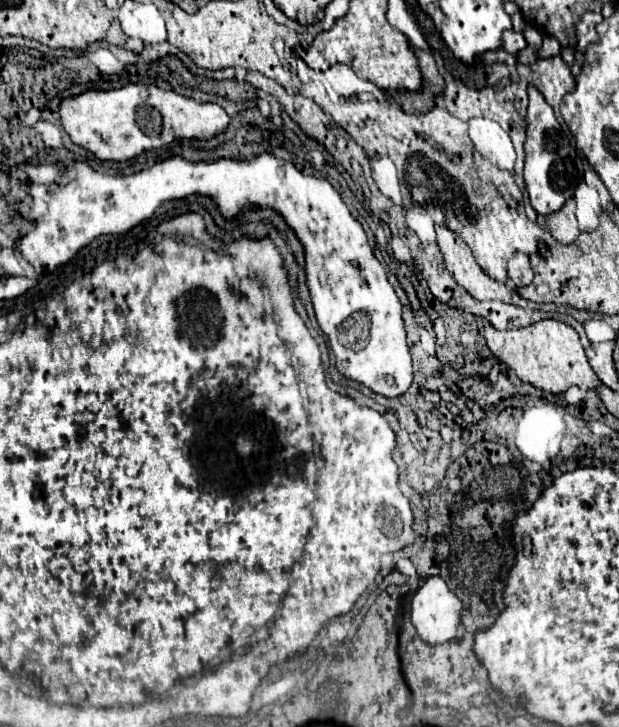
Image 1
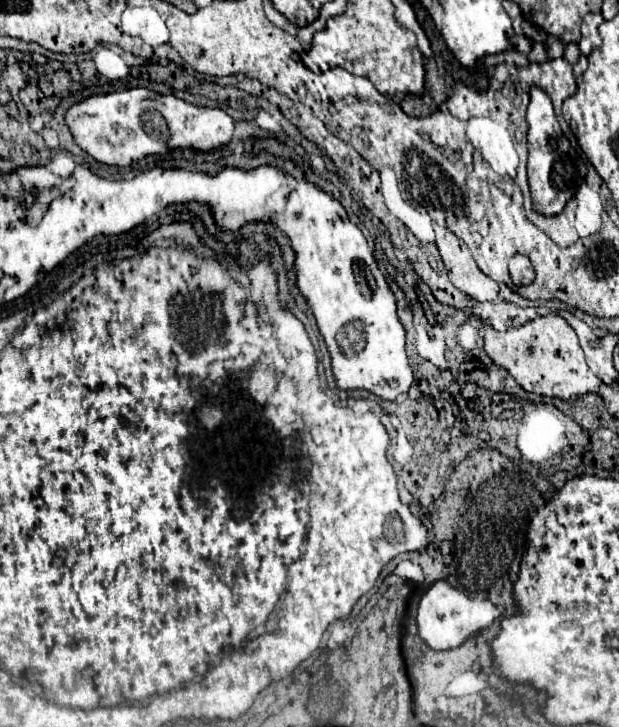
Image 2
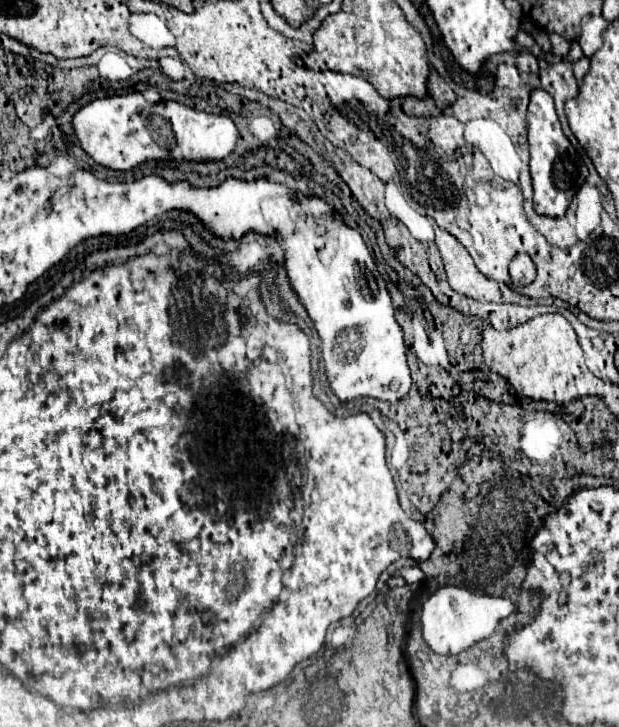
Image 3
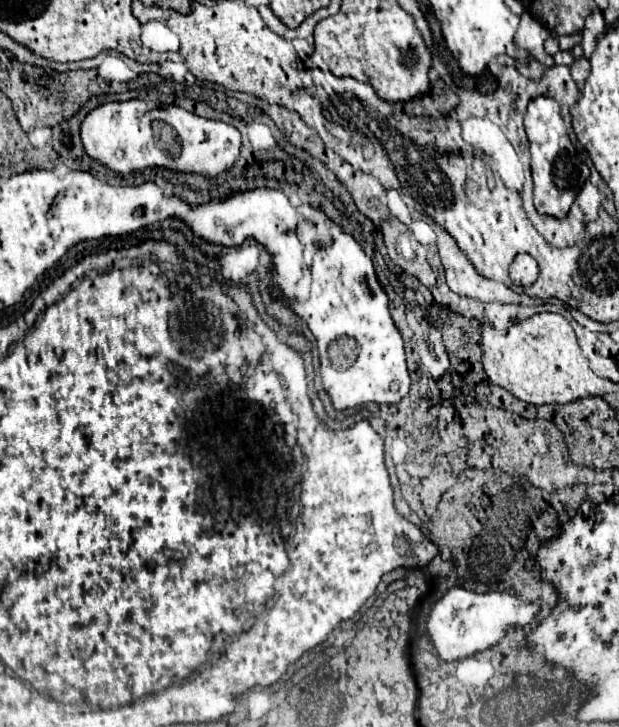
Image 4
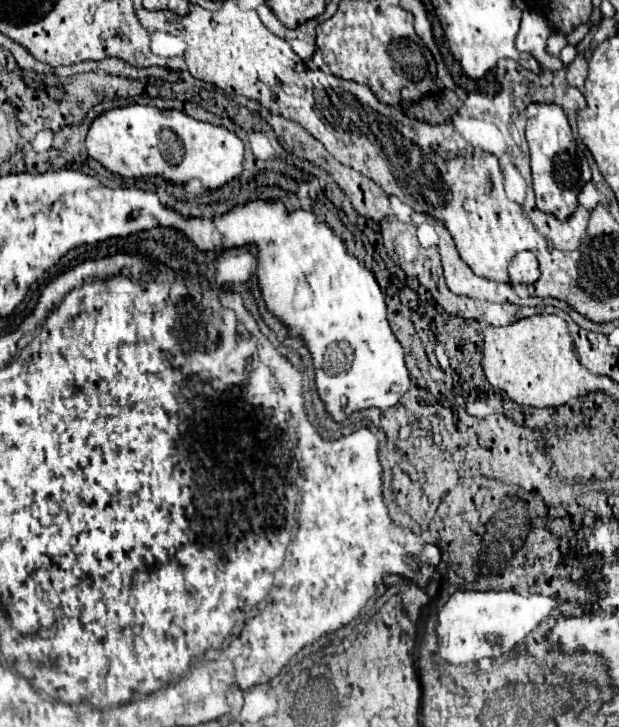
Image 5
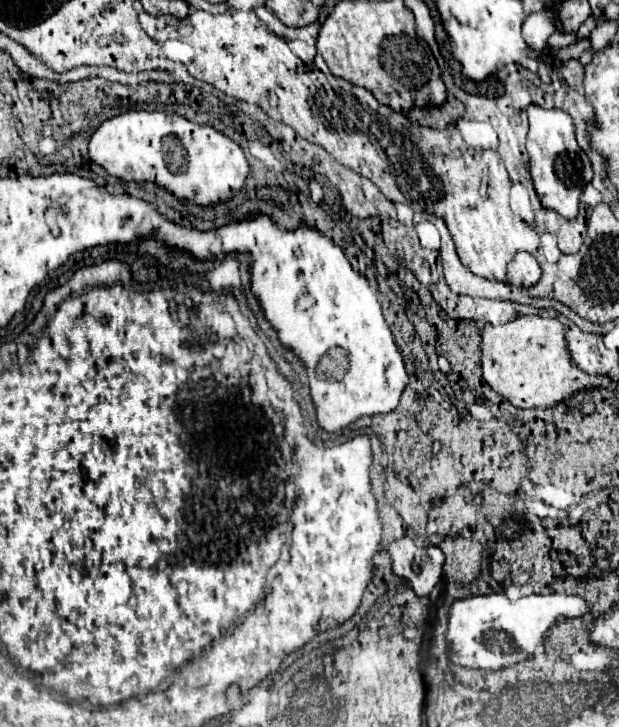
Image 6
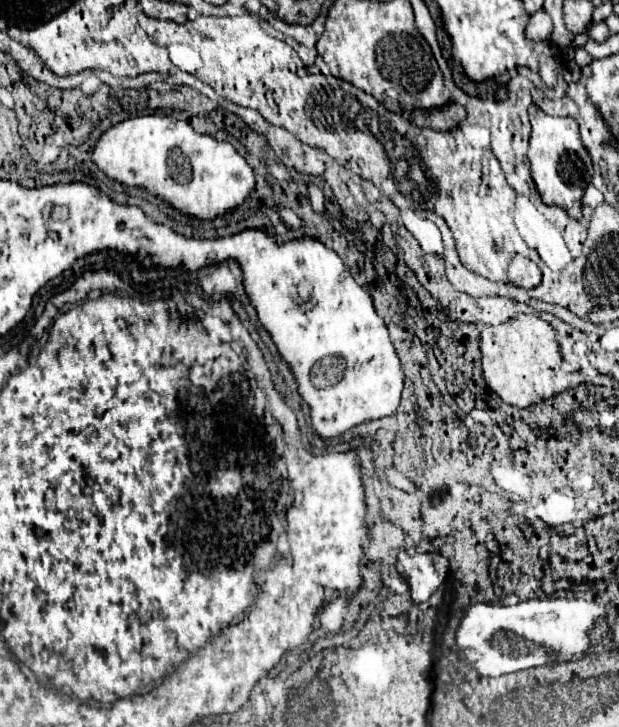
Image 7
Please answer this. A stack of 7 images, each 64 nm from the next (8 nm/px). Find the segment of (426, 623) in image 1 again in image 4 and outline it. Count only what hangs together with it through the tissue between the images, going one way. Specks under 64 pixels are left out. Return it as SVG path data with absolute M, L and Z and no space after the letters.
M450 588L442 600L432 606L428 620L428 634L432 638L438 656L446 662L456 662L488 648L494 648L504 640L512 628L528 626L542 610L542 600L526 602L508 592L472 592L464 588Z

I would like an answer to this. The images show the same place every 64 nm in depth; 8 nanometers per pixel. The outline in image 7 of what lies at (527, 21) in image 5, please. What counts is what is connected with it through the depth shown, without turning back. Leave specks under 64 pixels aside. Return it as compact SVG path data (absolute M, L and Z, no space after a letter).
M542 8L536 14L530 16L528 28L526 28L526 36L530 40L550 40L552 34L552 18L550 14Z

